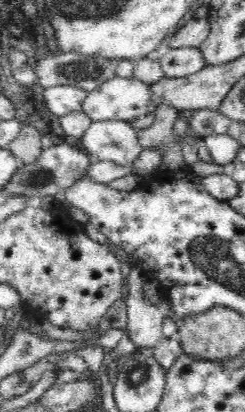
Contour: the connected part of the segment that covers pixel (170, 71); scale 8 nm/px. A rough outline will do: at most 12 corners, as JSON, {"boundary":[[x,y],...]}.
{"boundary":[[199,47],[164,52],[168,78],[184,78],[208,64]]}

